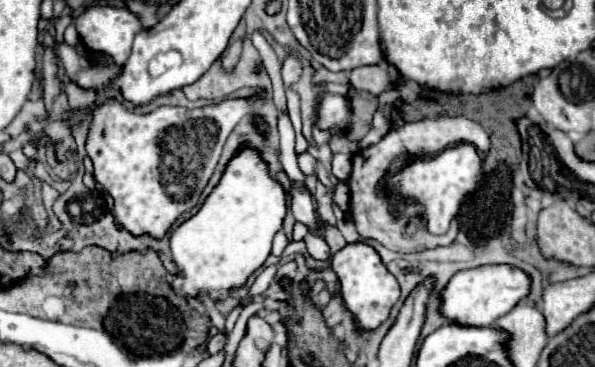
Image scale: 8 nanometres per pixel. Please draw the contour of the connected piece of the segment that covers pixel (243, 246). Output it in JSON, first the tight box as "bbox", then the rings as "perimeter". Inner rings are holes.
{"bbox":[168,144,286,298],"perimeter":[[[242,144],[228,160],[220,182],[202,208],[170,234],[170,254],[178,266],[176,274],[168,274],[172,290],[200,298],[202,294],[242,288],[270,256],[272,240],[282,230],[286,210],[286,190],[270,174],[260,150]]]}

